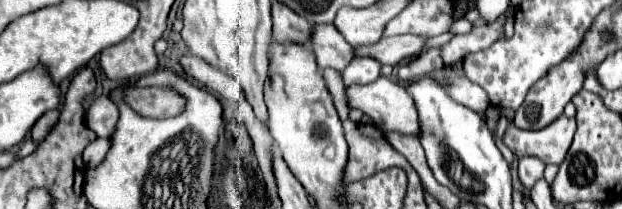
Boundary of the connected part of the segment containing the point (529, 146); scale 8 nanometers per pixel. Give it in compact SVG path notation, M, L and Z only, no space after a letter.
M507 108L501 110L501 116L509 118L509 126L501 136L501 140L517 158L537 156L547 164L561 164L565 160L565 154L571 146L573 132L575 132L573 118L559 116L559 120L551 122L547 128L529 132L529 130L515 128L513 112L507 112Z

